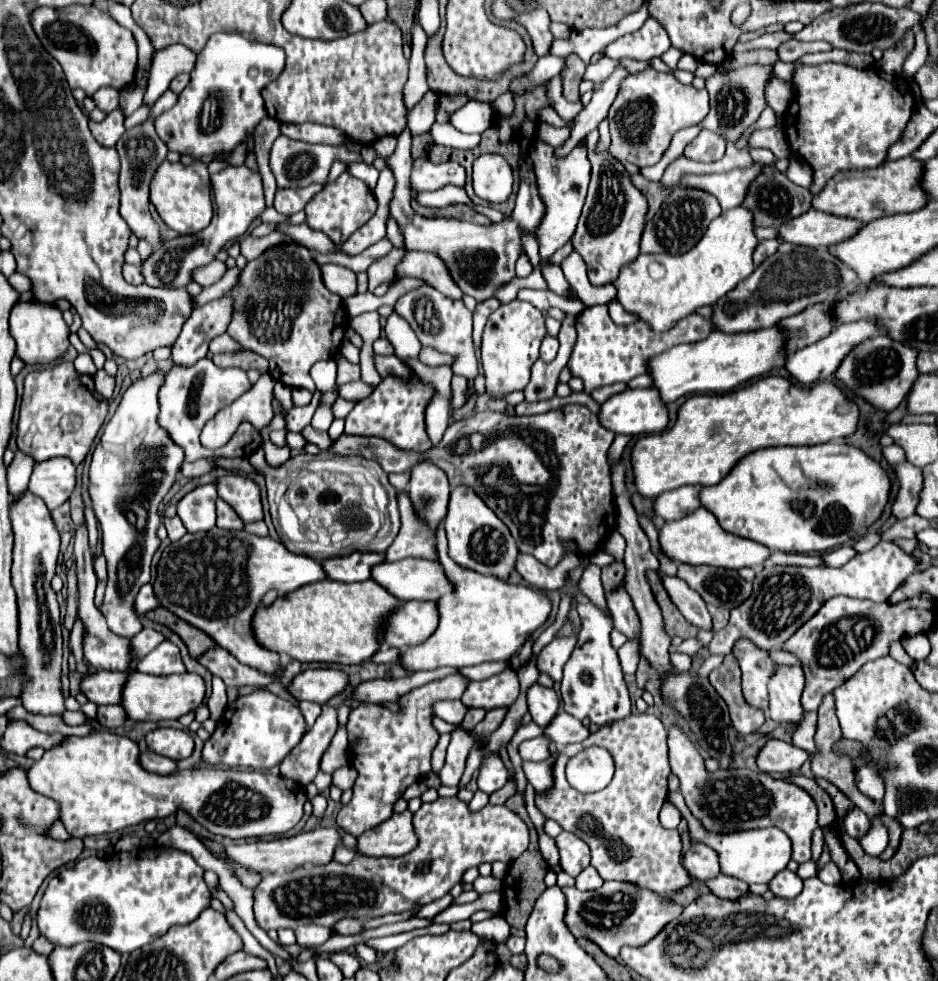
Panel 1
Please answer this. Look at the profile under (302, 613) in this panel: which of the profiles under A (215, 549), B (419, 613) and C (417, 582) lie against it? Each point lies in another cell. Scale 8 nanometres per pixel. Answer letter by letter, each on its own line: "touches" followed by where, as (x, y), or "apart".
A: touches (258, 641)
B: touches (387, 620)
C: touches (386, 589)

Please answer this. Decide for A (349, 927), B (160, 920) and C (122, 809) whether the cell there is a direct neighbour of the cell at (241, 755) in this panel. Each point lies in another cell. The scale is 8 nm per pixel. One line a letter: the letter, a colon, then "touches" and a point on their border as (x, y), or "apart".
A: apart
B: apart
C: touches (241, 768)

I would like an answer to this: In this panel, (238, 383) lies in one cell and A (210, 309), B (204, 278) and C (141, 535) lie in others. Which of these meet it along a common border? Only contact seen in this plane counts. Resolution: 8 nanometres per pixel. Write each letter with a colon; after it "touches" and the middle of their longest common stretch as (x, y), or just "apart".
A: touches (190, 365)
B: apart
C: touches (164, 428)

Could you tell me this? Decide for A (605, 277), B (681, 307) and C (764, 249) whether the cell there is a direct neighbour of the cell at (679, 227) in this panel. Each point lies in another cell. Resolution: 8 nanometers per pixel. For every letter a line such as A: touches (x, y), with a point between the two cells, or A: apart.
A: touches (640, 237)
B: touches (688, 249)
C: apart

